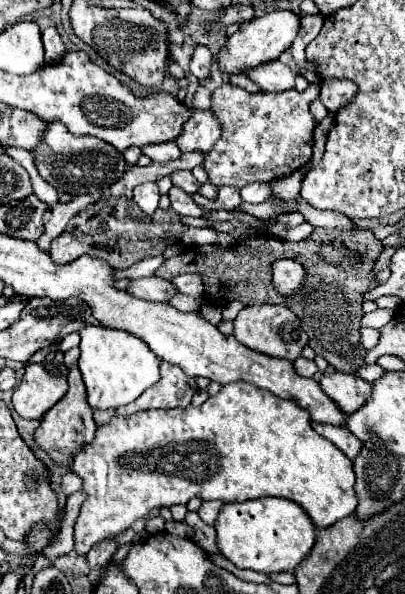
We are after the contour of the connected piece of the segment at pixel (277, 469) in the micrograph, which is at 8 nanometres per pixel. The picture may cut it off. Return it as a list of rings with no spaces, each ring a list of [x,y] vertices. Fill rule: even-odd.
[[[250,382],[226,384],[216,396],[210,396],[200,406],[146,410],[128,418],[112,418],[108,426],[100,426],[94,440],[74,456],[72,472],[82,478],[82,492],[86,494],[74,524],[74,550],[78,554],[88,554],[96,542],[128,530],[154,508],[188,504],[194,496],[220,500],[224,504],[256,500],[262,496],[288,498],[300,504],[320,528],[352,514],[358,504],[352,462],[332,442],[314,432],[308,412],[300,410],[296,402],[276,398]]]

